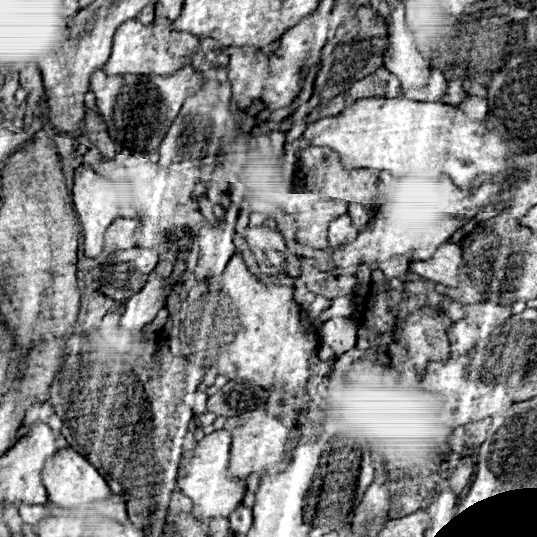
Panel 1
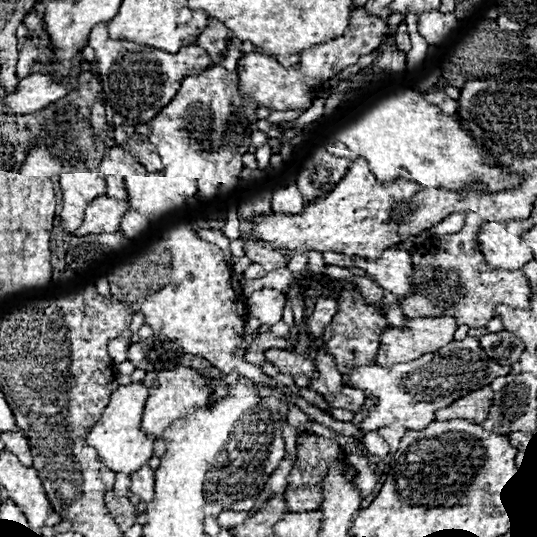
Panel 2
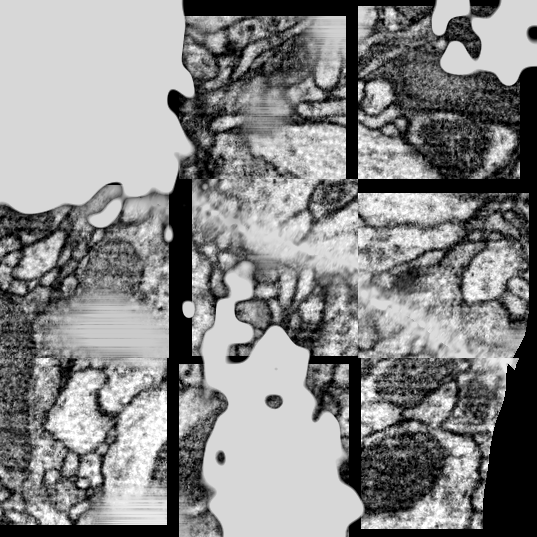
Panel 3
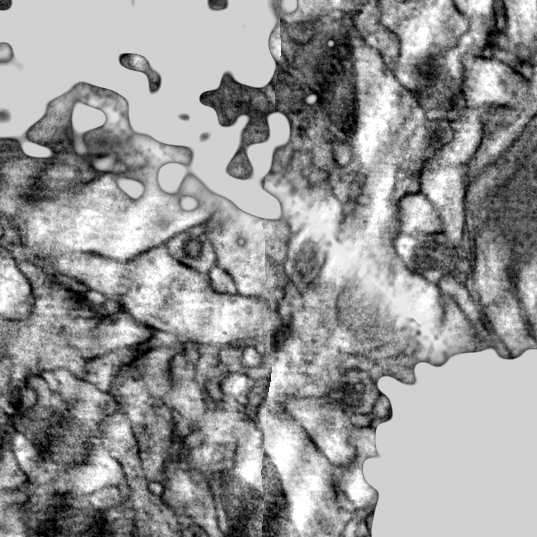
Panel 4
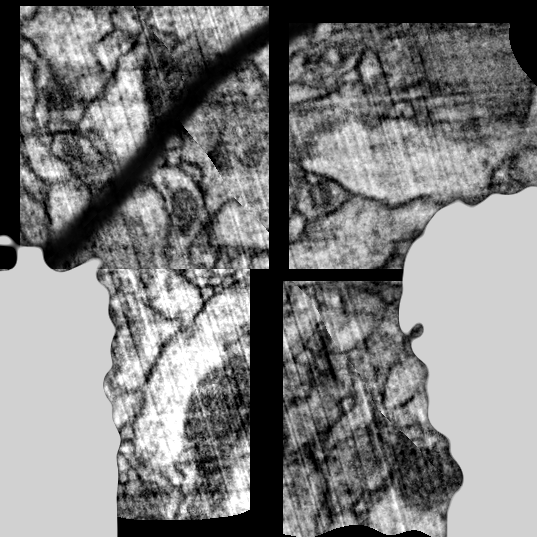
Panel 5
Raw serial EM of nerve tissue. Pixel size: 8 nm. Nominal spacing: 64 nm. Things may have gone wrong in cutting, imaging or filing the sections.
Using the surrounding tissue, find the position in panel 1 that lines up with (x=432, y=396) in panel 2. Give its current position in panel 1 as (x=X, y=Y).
(x=507, y=377)

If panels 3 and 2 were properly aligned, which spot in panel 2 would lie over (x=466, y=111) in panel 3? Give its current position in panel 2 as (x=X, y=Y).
(x=524, y=86)

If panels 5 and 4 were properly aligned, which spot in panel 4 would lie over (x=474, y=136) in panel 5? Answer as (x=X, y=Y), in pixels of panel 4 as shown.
(x=35, y=196)

